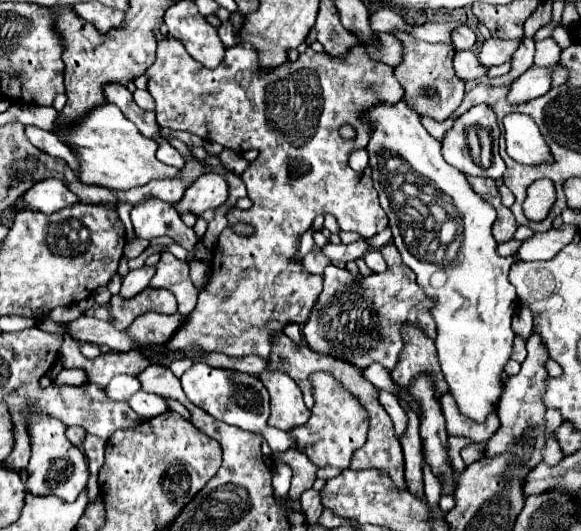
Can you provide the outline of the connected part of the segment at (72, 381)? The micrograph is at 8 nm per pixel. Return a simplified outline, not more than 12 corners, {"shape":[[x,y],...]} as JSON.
{"shape":[[64,369],[56,377],[58,385],[82,385],[86,375],[80,369]]}

